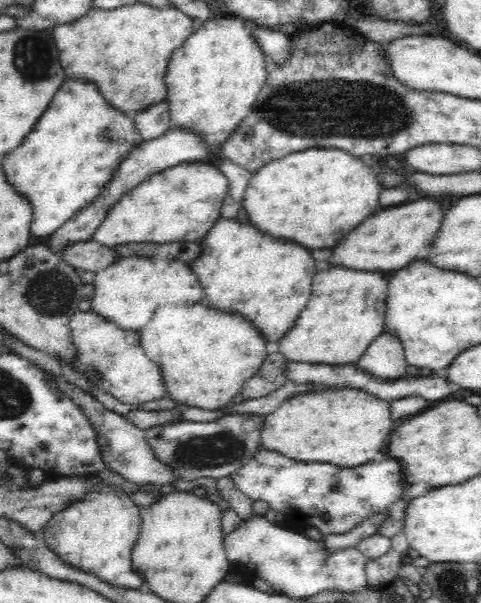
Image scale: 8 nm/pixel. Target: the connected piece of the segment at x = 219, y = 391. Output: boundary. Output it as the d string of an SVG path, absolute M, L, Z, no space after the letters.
M161 304L140 334L142 349L148 358L161 364L161 374L168 398L178 404L217 410L231 403L241 384L249 380L268 355L265 338L240 312L221 312L209 305L175 306Z

